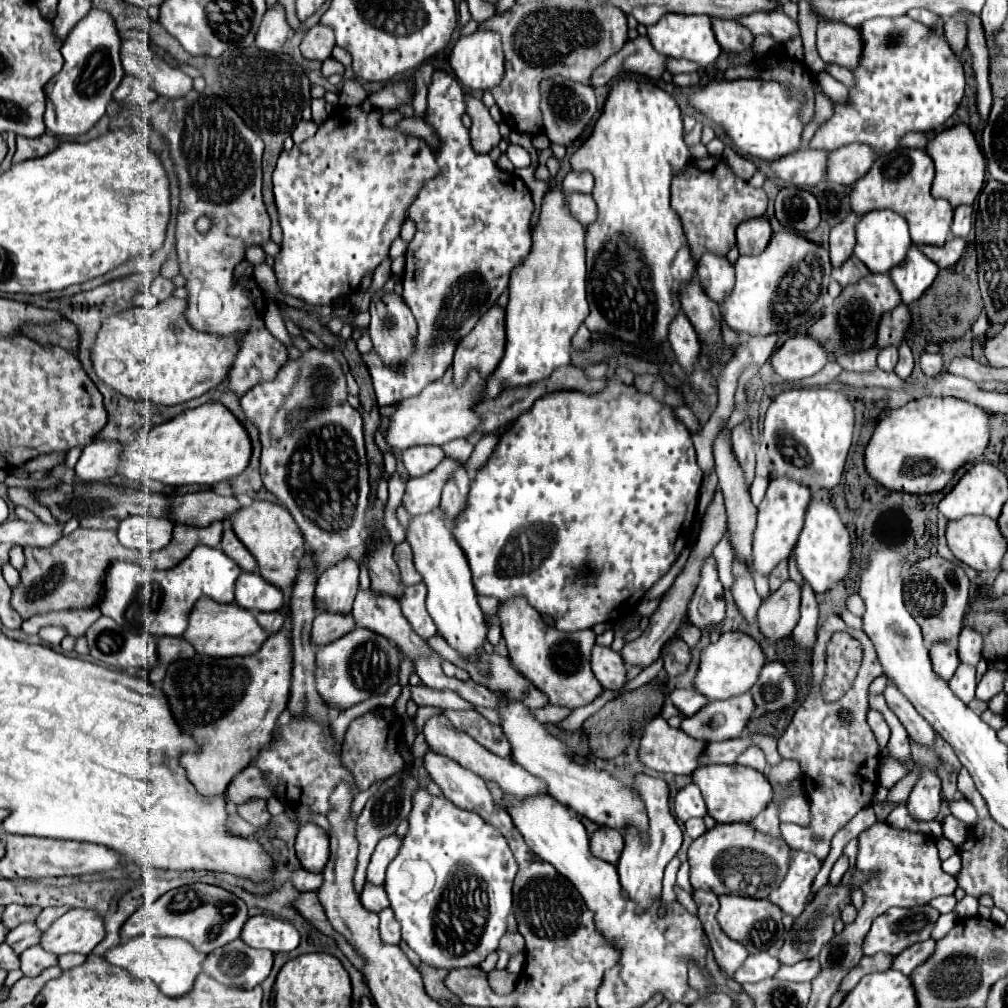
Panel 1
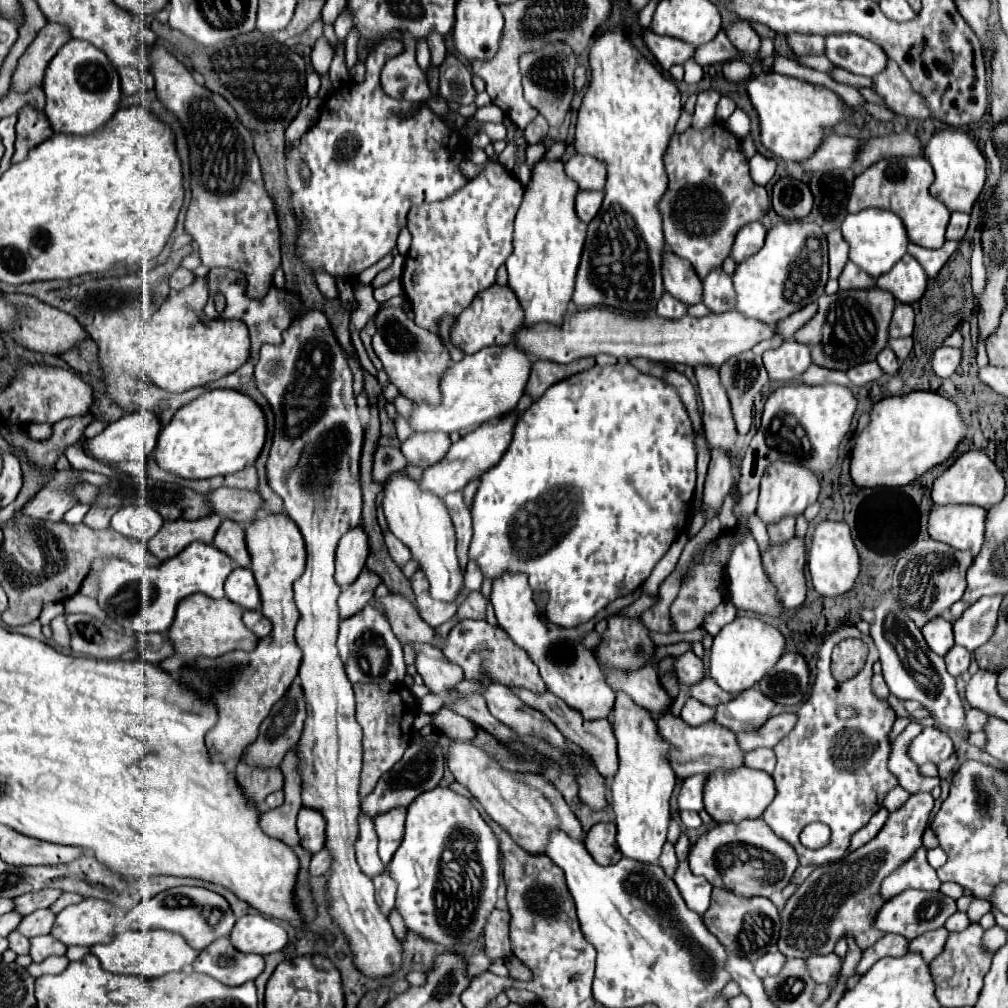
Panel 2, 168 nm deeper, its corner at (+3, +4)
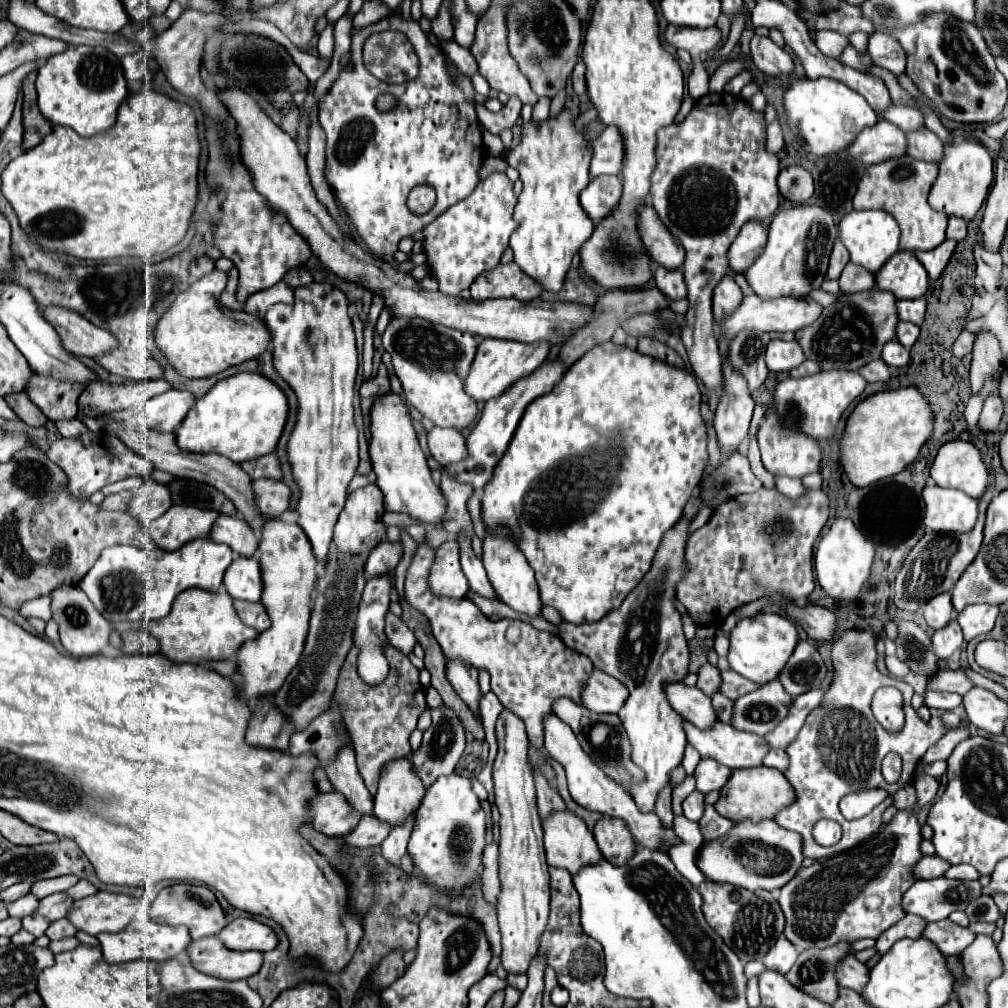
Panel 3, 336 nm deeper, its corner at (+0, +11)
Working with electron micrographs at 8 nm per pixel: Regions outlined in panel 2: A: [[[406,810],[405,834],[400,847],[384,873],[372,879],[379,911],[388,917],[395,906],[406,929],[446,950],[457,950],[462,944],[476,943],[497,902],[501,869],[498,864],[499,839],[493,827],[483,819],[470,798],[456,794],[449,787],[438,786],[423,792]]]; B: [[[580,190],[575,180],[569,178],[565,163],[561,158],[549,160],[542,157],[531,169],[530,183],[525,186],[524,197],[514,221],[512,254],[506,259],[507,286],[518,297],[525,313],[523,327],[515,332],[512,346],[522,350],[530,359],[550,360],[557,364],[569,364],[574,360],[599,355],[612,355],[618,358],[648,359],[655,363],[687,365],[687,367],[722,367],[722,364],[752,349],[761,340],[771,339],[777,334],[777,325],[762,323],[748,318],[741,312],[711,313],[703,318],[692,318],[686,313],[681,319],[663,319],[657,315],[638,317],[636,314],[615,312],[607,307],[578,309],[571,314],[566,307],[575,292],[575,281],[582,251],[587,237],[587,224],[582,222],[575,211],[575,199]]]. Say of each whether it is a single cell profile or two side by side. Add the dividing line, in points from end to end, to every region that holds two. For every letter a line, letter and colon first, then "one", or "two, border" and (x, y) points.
A: two, border (388, 868), (389, 874), (396, 884), (395, 905)
B: two, border (567, 311), (556, 325), (552, 325), (549, 322), (539, 322), (535, 325), (524, 326)

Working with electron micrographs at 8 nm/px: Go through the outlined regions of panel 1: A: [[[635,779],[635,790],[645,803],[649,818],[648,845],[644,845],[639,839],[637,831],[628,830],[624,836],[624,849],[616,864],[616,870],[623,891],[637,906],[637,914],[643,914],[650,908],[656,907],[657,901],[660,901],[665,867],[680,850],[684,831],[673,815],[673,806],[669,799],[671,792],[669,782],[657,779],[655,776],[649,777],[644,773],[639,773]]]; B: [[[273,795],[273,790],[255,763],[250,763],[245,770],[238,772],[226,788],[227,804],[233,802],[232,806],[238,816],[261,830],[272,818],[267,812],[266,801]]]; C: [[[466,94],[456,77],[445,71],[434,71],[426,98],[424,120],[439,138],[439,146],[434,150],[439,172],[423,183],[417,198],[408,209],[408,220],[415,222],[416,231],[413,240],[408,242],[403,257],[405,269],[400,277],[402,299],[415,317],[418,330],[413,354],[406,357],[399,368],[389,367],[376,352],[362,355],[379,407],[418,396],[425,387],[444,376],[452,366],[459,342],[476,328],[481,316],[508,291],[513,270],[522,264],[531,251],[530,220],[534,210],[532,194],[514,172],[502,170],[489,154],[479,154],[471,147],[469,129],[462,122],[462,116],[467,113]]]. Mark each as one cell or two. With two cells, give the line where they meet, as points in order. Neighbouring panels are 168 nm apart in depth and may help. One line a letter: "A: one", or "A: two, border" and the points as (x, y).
A: one
B: two, border (266, 800), (261, 798), (251, 799), (238, 804), (234, 808)
C: one

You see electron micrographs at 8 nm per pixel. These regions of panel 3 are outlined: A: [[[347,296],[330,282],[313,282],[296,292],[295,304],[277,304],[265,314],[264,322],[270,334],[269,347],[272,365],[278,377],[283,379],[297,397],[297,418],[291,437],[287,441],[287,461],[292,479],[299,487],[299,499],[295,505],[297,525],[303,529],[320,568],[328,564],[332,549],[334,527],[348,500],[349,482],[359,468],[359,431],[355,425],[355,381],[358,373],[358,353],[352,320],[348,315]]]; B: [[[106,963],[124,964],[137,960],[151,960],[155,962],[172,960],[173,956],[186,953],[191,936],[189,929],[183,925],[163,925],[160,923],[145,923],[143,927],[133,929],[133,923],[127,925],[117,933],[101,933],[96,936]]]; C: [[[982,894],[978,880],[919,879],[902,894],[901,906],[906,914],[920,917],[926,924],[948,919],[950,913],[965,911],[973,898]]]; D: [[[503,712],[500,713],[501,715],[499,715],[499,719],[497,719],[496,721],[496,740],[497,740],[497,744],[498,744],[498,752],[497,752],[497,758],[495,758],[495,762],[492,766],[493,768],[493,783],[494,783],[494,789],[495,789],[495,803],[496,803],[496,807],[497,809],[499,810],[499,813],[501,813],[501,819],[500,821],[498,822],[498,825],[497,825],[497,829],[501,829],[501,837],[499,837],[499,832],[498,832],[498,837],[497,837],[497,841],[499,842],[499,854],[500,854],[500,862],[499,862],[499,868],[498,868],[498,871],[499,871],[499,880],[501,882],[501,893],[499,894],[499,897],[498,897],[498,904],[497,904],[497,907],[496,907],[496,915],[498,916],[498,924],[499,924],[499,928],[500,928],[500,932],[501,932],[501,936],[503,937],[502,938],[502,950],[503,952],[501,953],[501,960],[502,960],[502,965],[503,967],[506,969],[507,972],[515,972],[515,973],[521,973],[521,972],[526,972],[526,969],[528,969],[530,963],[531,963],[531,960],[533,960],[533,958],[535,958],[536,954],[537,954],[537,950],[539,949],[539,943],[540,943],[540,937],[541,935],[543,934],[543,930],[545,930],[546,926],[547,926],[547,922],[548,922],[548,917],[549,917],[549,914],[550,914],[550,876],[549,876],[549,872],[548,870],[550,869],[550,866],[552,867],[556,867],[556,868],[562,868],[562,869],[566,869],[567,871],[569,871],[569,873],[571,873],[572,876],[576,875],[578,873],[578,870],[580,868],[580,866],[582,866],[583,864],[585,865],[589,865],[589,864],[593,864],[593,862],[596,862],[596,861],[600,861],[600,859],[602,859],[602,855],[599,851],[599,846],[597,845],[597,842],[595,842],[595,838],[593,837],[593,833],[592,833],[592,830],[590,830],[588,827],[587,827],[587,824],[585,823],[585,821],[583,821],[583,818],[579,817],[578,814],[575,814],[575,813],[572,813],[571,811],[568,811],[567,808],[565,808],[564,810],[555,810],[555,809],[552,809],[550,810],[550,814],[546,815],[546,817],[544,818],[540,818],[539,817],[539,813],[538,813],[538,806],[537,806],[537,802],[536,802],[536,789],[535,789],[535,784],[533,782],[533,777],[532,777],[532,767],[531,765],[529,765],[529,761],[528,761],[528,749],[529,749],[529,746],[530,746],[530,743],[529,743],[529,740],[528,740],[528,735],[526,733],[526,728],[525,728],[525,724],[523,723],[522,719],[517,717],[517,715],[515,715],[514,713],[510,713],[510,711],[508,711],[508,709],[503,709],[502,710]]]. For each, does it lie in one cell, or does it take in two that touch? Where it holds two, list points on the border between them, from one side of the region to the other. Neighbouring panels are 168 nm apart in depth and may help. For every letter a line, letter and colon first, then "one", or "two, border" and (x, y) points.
A: one
B: one
C: one
D: two, border (542, 818), (541, 841), (545, 859), (550, 865)

